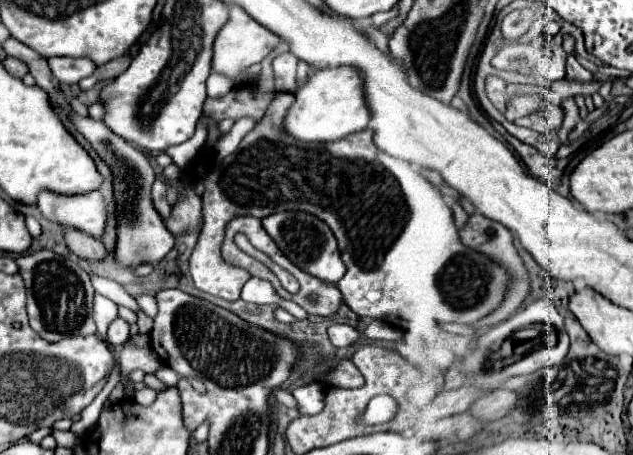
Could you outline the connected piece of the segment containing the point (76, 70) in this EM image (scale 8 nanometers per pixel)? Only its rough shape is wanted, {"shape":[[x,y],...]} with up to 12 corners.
{"shape":[[50,57],[48,65],[60,85],[90,77],[90,59]]}

